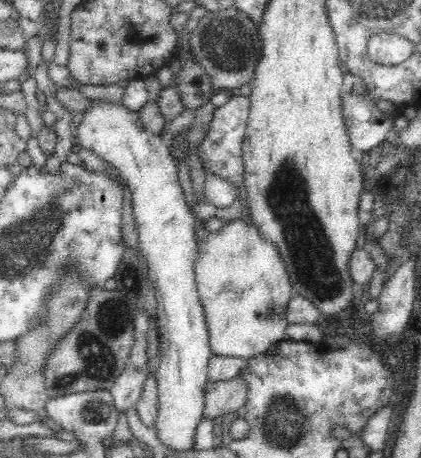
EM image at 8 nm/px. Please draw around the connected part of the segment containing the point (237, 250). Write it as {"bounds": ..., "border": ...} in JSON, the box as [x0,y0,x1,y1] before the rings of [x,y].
{"bounds":[194,217,292,359],"border":[[[239,217],[223,223],[219,230],[209,232],[198,247],[194,272],[213,354],[248,359],[255,354],[262,354],[268,347],[283,340],[288,327],[285,315],[292,298],[291,280],[277,247],[261,236],[257,226],[248,225]]]}

